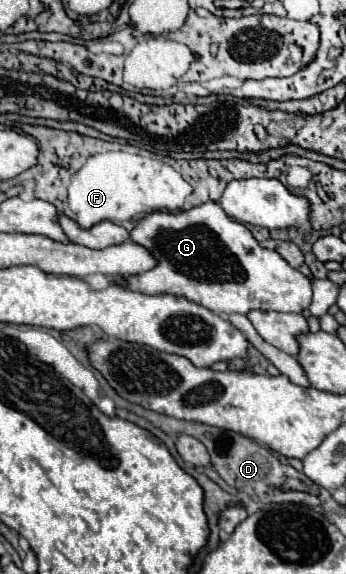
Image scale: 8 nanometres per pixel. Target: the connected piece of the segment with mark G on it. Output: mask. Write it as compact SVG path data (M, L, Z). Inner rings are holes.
M215 202L201 204L197 208L191 208L187 212L153 212L147 218L139 220L139 224L131 230L131 240L145 246L159 264L143 274L129 276L123 280L127 288L133 288L143 294L161 294L169 292L175 296L185 296L215 314L247 314L253 310L277 310L277 312L303 312L309 308L313 290L311 280L303 276L299 270L291 268L275 250L265 250L257 244L257 240L251 236L251 232L231 220L223 208Z

